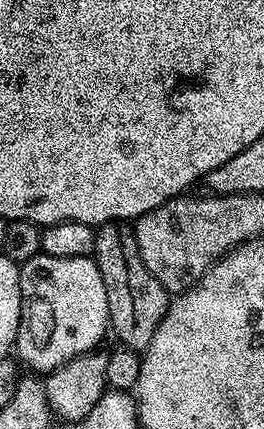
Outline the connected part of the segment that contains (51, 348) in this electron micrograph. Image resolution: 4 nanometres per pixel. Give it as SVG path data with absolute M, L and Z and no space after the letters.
M40 253L21 263L18 271L22 322L18 325L16 354L23 367L49 372L103 345L102 337L110 325L108 292L104 292L104 276L100 276L93 257L61 258Z

